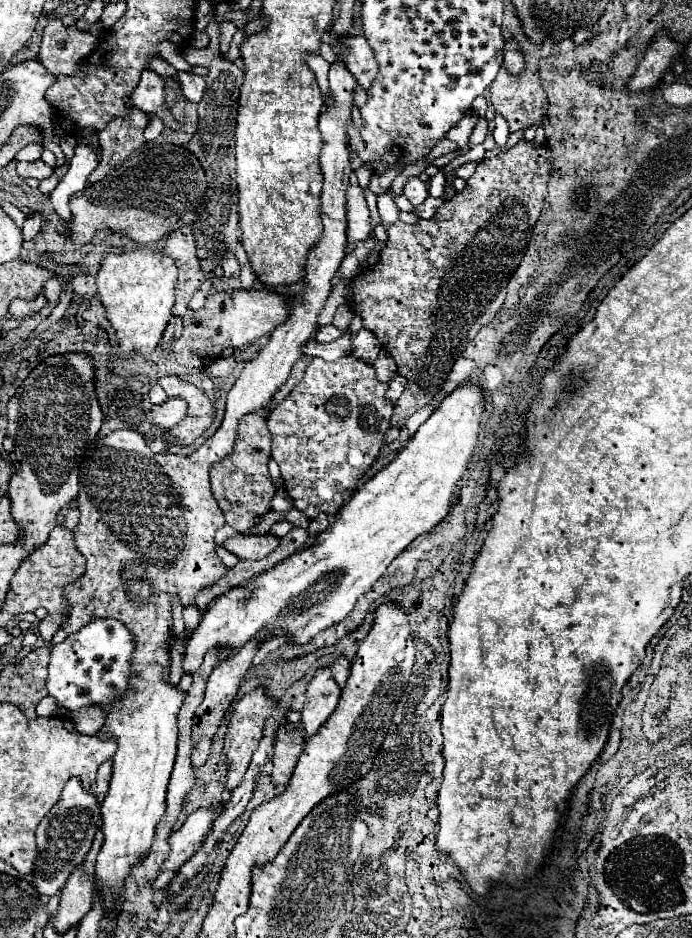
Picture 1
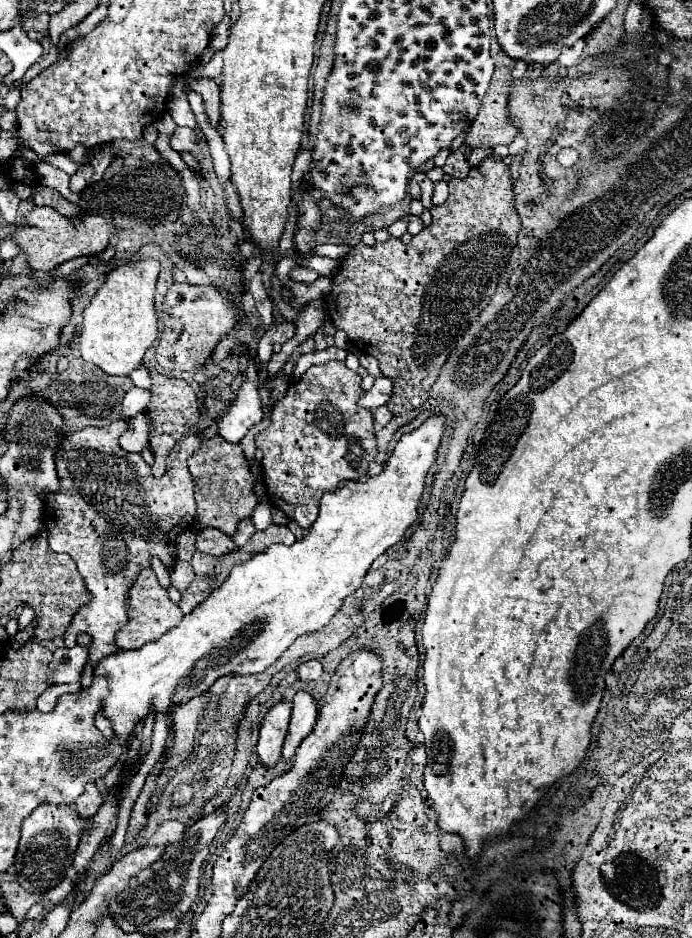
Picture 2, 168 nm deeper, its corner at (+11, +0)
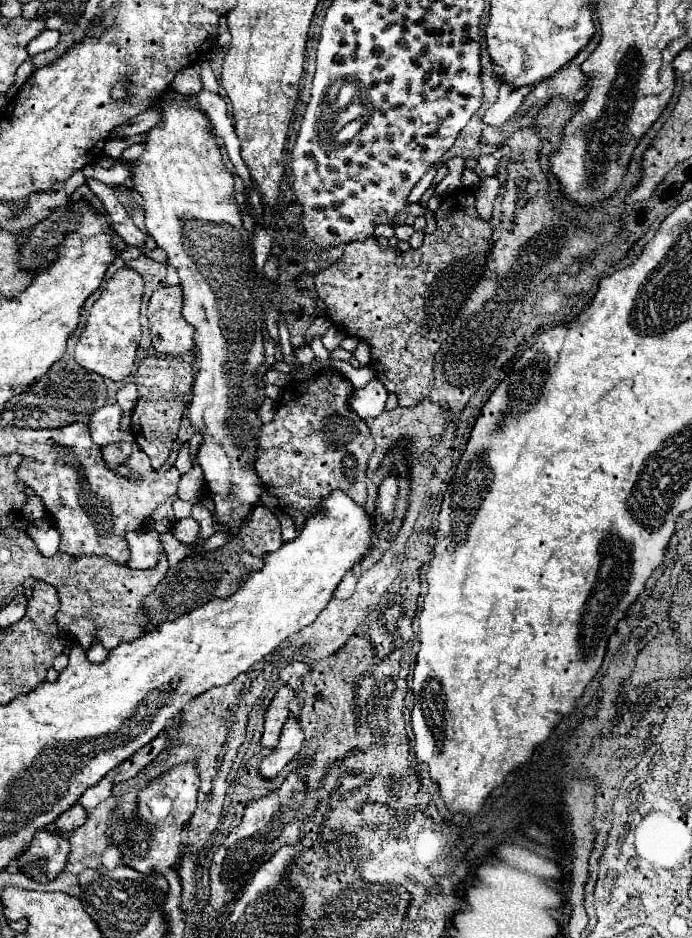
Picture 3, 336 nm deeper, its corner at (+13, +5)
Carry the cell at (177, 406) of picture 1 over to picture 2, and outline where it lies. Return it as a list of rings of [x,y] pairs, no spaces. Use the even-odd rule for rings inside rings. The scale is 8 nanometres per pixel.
[[[139,413],[129,421],[129,429],[119,437],[119,447],[129,453],[141,453],[149,443],[147,443],[147,431],[149,431],[149,419],[145,413]]]

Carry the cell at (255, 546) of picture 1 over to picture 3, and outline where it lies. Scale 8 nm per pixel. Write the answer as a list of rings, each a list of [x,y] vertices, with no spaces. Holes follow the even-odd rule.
[[[185,518],[185,520],[177,520],[171,528],[173,536],[183,542],[183,544],[193,544],[199,538],[199,524],[193,518]]]

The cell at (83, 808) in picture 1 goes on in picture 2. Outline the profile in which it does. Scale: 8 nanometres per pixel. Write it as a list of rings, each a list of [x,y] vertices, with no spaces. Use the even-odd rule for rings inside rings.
[[[39,805],[25,821],[21,829],[21,841],[15,855],[17,881],[23,889],[33,893],[47,893],[61,883],[67,869],[73,865],[77,843],[81,839],[85,821],[69,805]]]

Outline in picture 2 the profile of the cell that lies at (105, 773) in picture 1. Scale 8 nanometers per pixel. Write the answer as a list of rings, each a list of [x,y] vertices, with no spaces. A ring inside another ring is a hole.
[[[89,783],[89,785],[87,785],[87,789],[85,789],[85,793],[83,793],[75,803],[73,803],[73,809],[79,813],[79,817],[91,819],[91,817],[99,811],[101,803],[103,803],[101,793],[97,791],[95,783]]]

